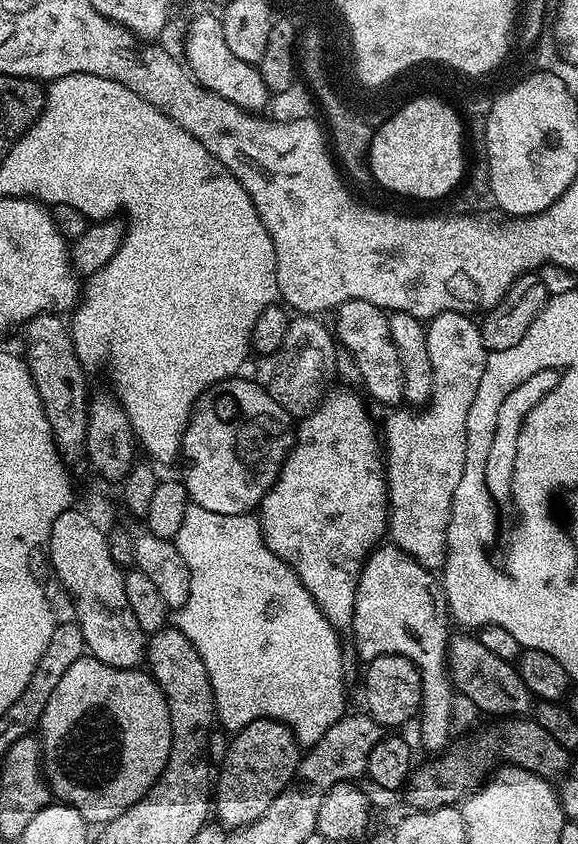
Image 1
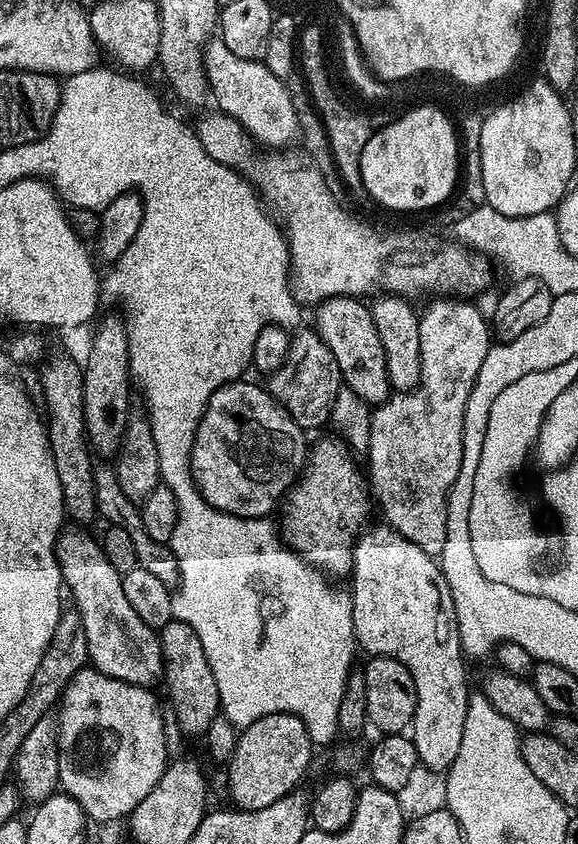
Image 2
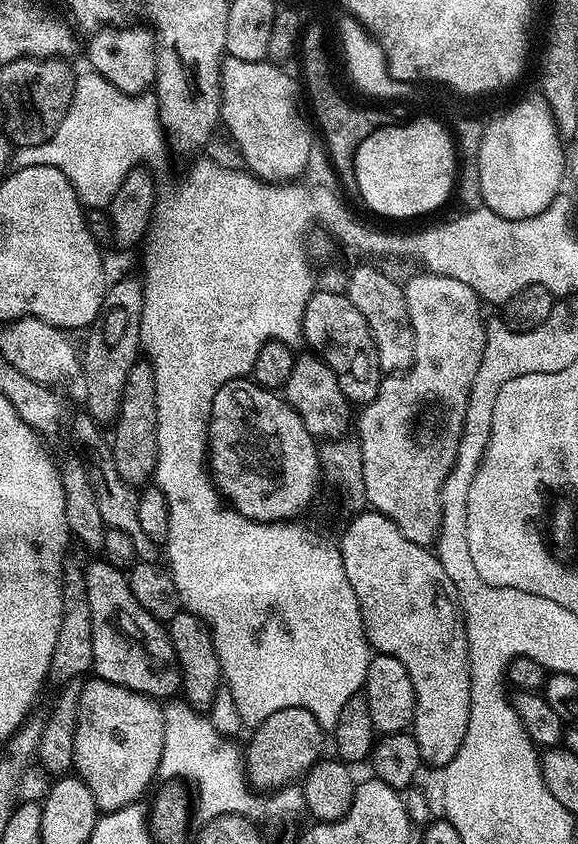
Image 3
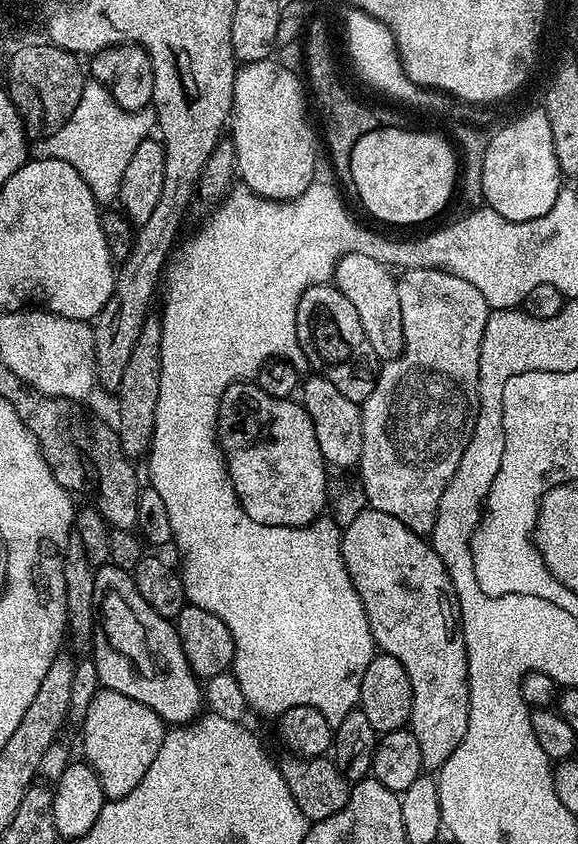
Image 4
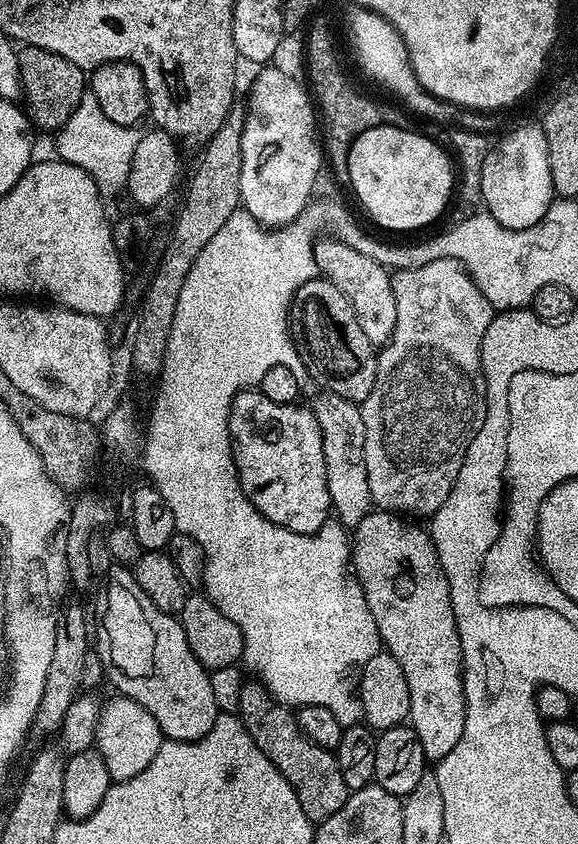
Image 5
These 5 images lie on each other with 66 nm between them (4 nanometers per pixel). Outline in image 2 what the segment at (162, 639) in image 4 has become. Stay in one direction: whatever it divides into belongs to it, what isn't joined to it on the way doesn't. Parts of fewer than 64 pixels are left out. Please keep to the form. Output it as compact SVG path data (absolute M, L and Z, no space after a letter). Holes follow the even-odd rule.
M72 526L61 531L56 540L56 561L60 567L60 579L63 587L72 591L72 600L75 611L80 613L82 624L86 630L86 641L89 647L88 658L91 667L97 668L102 674L110 678L118 678L118 682L130 682L143 688L159 685L164 678L164 659L162 658L162 646L157 629L146 626L138 613L130 607L126 594L122 594L122 574L106 562L106 554L100 549L95 539L87 536L87 531Z

